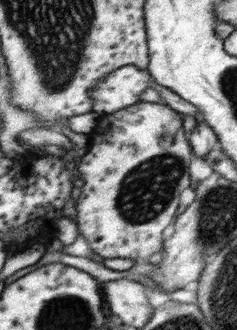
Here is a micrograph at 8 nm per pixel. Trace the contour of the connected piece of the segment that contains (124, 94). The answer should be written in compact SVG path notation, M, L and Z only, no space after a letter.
M124 65L106 76L106 81L94 89L95 110L103 115L112 115L141 101L151 85L151 73L136 65Z

